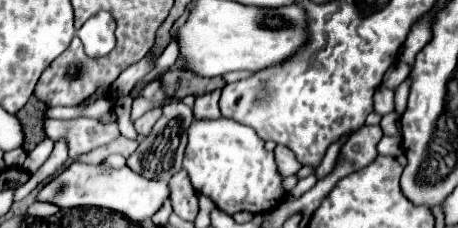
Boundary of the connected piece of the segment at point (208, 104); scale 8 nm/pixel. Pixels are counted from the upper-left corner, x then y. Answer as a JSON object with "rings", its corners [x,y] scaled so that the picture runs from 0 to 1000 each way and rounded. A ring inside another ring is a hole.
{"rings":[[[476,395],[467,412],[432,421],[428,456],[424,456],[424,518],[428,526],[467,526],[467,518],[480,518],[476,430],[480,430]]]}

